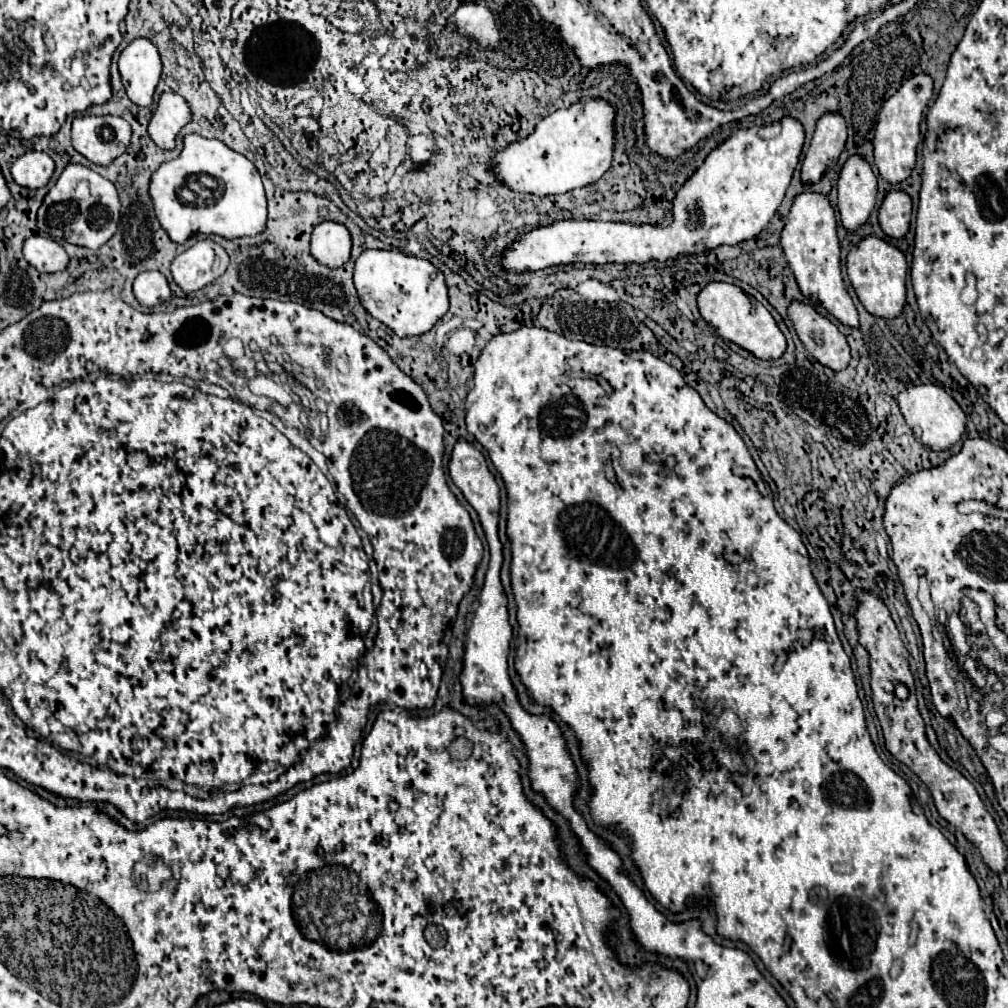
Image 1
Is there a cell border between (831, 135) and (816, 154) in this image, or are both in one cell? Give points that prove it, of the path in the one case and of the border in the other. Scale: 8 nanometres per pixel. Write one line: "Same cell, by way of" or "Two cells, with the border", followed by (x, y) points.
Same cell, by way of (826, 146)

